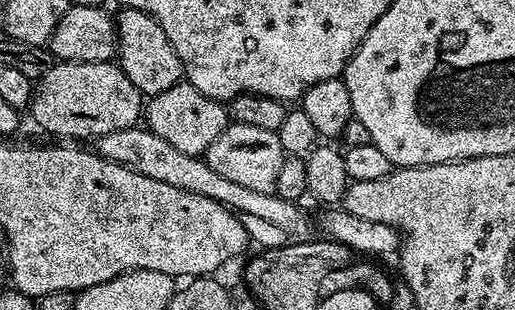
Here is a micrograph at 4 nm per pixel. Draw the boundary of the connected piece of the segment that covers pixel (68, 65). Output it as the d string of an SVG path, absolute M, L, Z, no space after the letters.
M61 61L53 64L52 69L46 71L43 78L35 82L32 90L32 104L30 114L48 133L57 133L57 138L91 137L97 139L102 135L110 135L110 131L133 128L142 117L142 94L136 90L134 83L126 79L119 64L112 61L95 61L82 63L81 61Z

